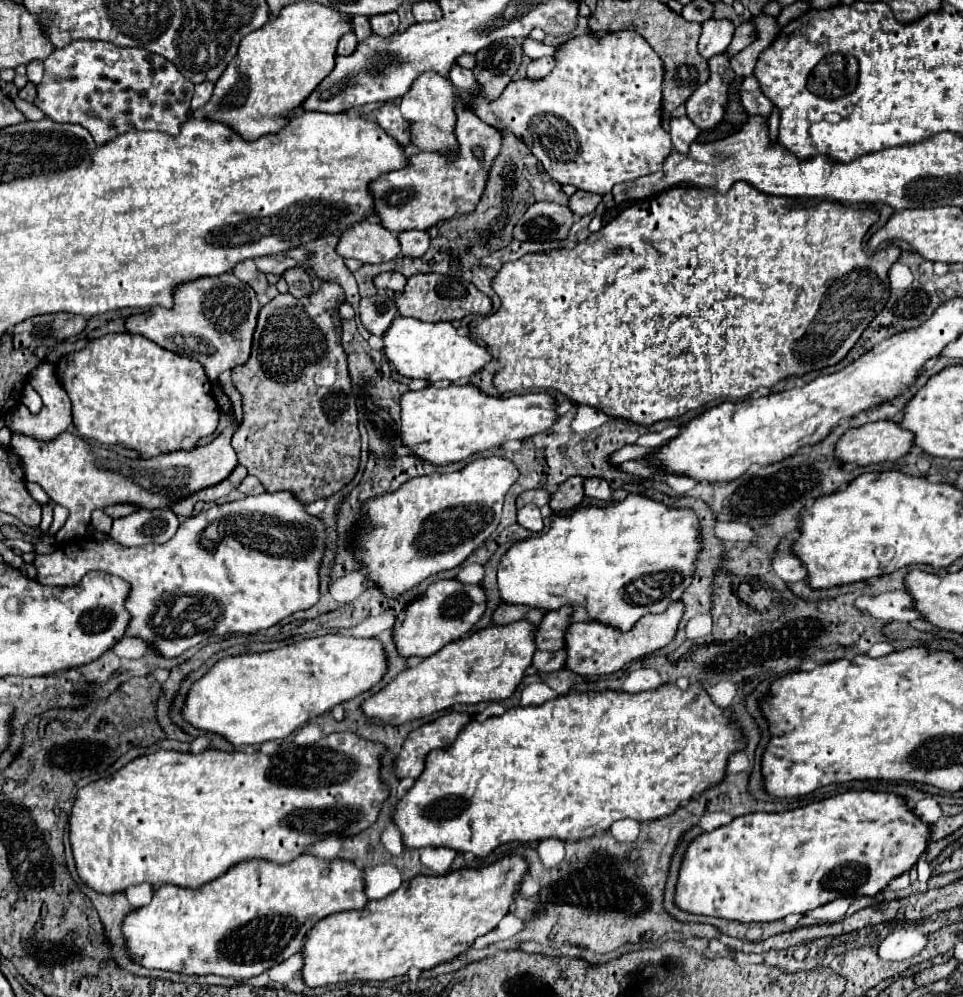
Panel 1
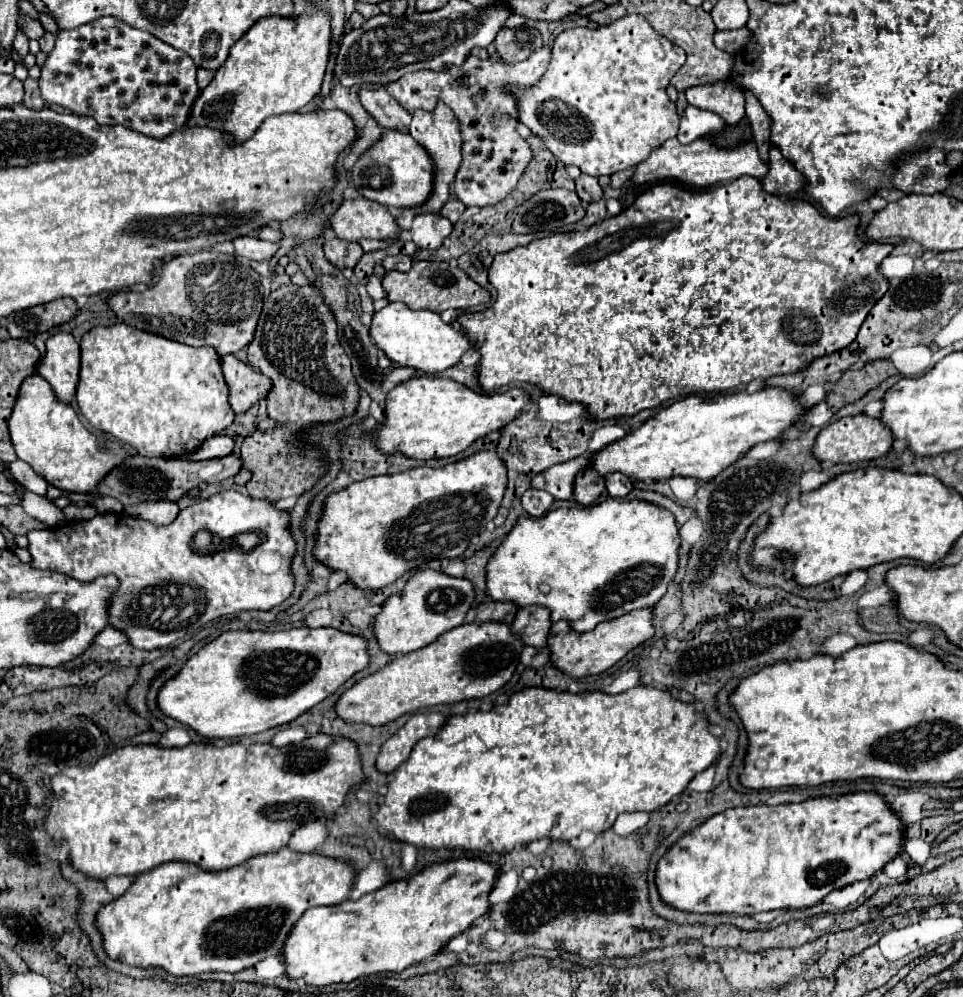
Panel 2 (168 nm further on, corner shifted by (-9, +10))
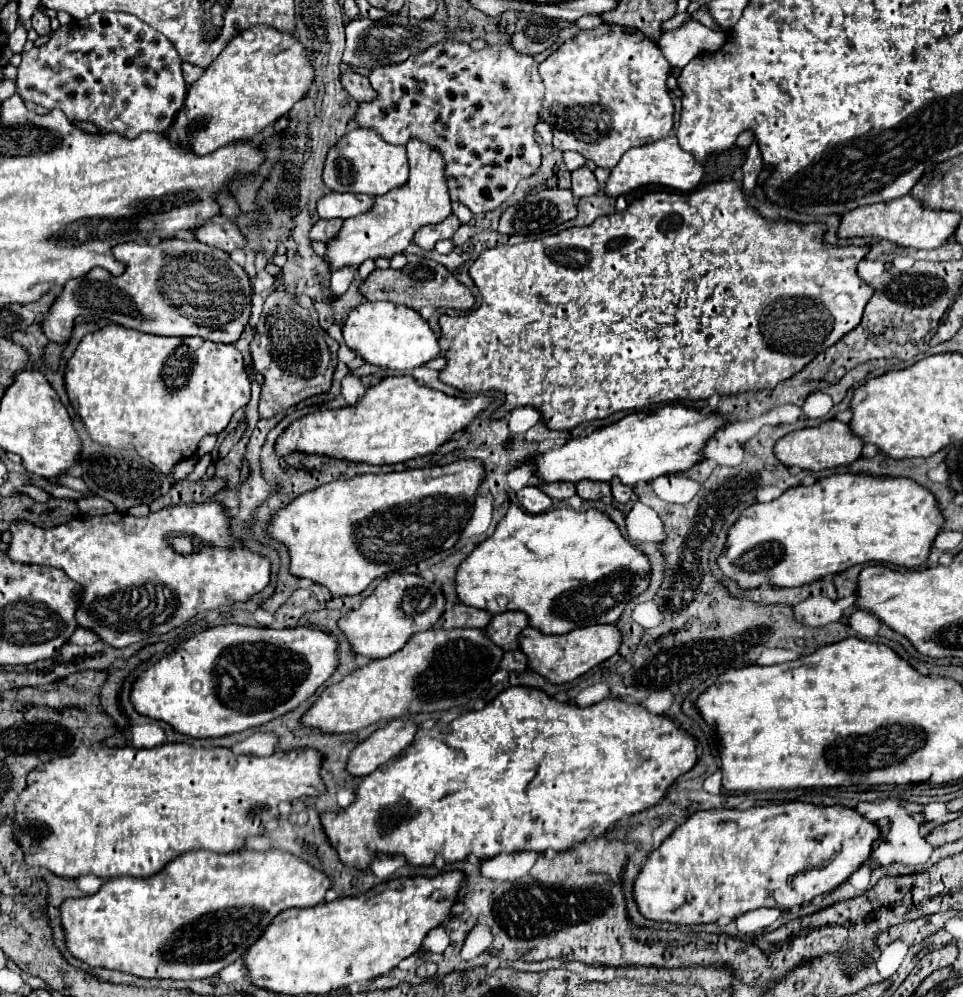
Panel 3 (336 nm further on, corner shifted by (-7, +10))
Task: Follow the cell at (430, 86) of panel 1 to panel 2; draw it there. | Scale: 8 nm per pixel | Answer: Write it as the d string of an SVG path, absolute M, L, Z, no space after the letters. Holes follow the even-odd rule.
M440 104L436 106L434 112L426 112L426 110L416 110L414 116L412 116L412 124L408 128L410 136L422 144L426 150L430 150L430 158L434 158L434 164L436 164L436 174L434 174L434 196L430 196L430 200L426 204L422 204L422 208L408 208L408 210L402 210L400 216L396 218L396 224L398 224L398 236L394 240L360 240L358 244L362 246L364 252L372 252L372 250L382 250L382 248L388 248L392 246L394 242L400 240L400 234L402 232L408 232L410 226L412 226L412 220L416 214L440 214L442 206L448 202L450 198L450 184L454 180L454 174L458 170L458 164L462 162L462 154L460 154L460 146L462 146L462 138L460 138L460 128L458 128L458 120L454 118L452 110L446 106L446 104Z

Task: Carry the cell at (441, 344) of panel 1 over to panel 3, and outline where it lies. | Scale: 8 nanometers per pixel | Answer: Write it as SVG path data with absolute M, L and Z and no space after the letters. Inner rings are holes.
M364 302L356 306L342 326L342 336L348 348L362 356L368 364L380 368L414 370L442 354L438 336L432 332L428 322L416 310L396 306L392 302Z

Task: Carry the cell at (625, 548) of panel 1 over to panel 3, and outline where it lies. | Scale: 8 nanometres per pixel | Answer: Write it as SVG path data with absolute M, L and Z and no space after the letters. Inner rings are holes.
M512 504L508 514L496 526L496 532L488 540L484 540L482 544L478 544L470 552L470 556L460 564L458 574L456 574L456 590L458 590L460 600L468 606L476 606L476 608L488 610L492 614L500 614L500 612L508 612L508 610L522 610L528 614L530 626L536 626L540 632L544 632L544 634L566 634L566 632L572 632L576 628L584 628L584 626L592 626L592 624L614 624L616 620L620 620L628 602L648 590L648 584L650 584L648 580L650 580L648 556L642 550L638 550L636 546L632 546L630 540L620 534L620 528L616 526L616 522L606 512L602 512L598 508L588 508L582 512L578 512L574 508L560 508L560 510L550 510L544 514L528 514L520 506Z

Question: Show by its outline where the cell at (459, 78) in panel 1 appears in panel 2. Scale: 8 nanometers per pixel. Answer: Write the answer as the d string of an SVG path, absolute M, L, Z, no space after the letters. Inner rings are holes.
M632 14L632 16L624 16L608 26L598 26L596 30L590 30L590 28L574 28L574 30L564 30L556 40L554 40L554 46L552 46L552 62L550 62L550 68L546 70L546 74L542 76L542 80L532 86L532 88L524 88L524 90L518 90L518 108L520 108L520 122L524 122L538 138L544 138L548 140L548 150L558 158L562 160L564 164L574 164L578 166L584 174L590 174L590 176L610 176L614 172L620 172L620 170L626 170L626 168L632 168L636 166L638 162L642 162L646 156L650 156L652 150L656 150L658 146L662 146L668 138L674 138L678 134L678 114L676 114L676 104L666 96L666 86L670 84L670 78L676 74L676 70L684 64L686 60L686 54L682 48L678 48L676 44L672 44L670 40L666 40L664 36L658 36L654 32L654 28L650 28L650 24L638 16L638 14Z

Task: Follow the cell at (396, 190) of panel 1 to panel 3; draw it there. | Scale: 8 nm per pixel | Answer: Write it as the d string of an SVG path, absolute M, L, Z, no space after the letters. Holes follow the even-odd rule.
M360 128L348 132L330 150L324 168L324 184L334 192L356 192L368 196L382 196L394 188L408 184L408 154L404 146L392 146L380 138L372 128Z

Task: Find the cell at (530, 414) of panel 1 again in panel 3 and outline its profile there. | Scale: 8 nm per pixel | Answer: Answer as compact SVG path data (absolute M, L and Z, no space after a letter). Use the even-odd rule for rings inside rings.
M388 376L368 388L354 406L314 412L292 422L278 438L276 450L280 454L300 450L368 464L398 464L438 452L454 434L464 432L492 402L494 398L488 396L448 396L420 384L412 376Z

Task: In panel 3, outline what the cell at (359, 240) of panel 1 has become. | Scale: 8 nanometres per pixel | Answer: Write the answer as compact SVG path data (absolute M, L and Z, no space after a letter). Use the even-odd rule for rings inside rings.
M330 192L318 202L318 216L322 220L332 220L332 218L354 218L360 214L366 214L372 210L372 196L364 194L340 194L340 192Z

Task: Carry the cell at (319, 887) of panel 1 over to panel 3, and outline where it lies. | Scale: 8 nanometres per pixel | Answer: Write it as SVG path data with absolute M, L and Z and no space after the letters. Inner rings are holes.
M244 850L234 852L232 856L186 852L168 862L154 876L106 880L96 894L64 900L60 910L68 950L78 960L142 978L198 980L216 976L220 970L240 960L280 912L324 902L330 886L332 882L324 872L312 868L298 856L288 856L288 852L282 850Z

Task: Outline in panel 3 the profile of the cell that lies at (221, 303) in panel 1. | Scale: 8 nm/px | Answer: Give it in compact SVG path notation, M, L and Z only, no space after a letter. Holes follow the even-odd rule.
M164 240L156 246L150 244L120 244L114 248L114 256L126 264L122 276L112 276L102 268L94 268L84 280L70 280L64 286L64 292L56 298L56 304L50 308L44 318L44 334L54 344L66 344L72 334L72 324L76 316L86 316L88 312L106 312L106 318L132 330L156 334L156 336L200 336L212 342L234 344L248 320L252 310L252 284L246 270L236 264L230 254L210 248L198 240Z

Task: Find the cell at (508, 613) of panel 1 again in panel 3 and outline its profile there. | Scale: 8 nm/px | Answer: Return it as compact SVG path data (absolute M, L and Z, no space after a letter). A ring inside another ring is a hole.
M456 604L452 610L446 610L440 626L442 628L486 628L492 622L492 614L480 608L466 604Z

